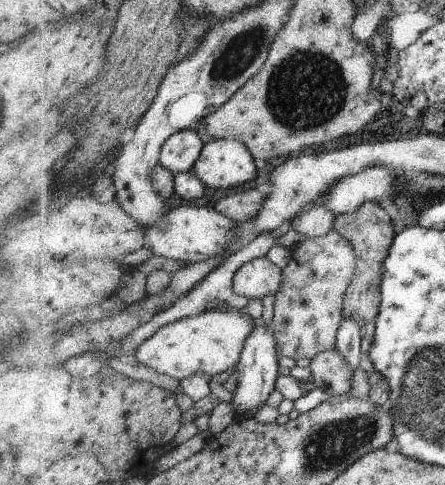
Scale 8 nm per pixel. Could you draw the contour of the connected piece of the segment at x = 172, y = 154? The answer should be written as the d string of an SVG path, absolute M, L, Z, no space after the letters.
M194 130L178 132L166 142L161 155L161 164L175 174L194 171L204 148L204 142L198 132Z

